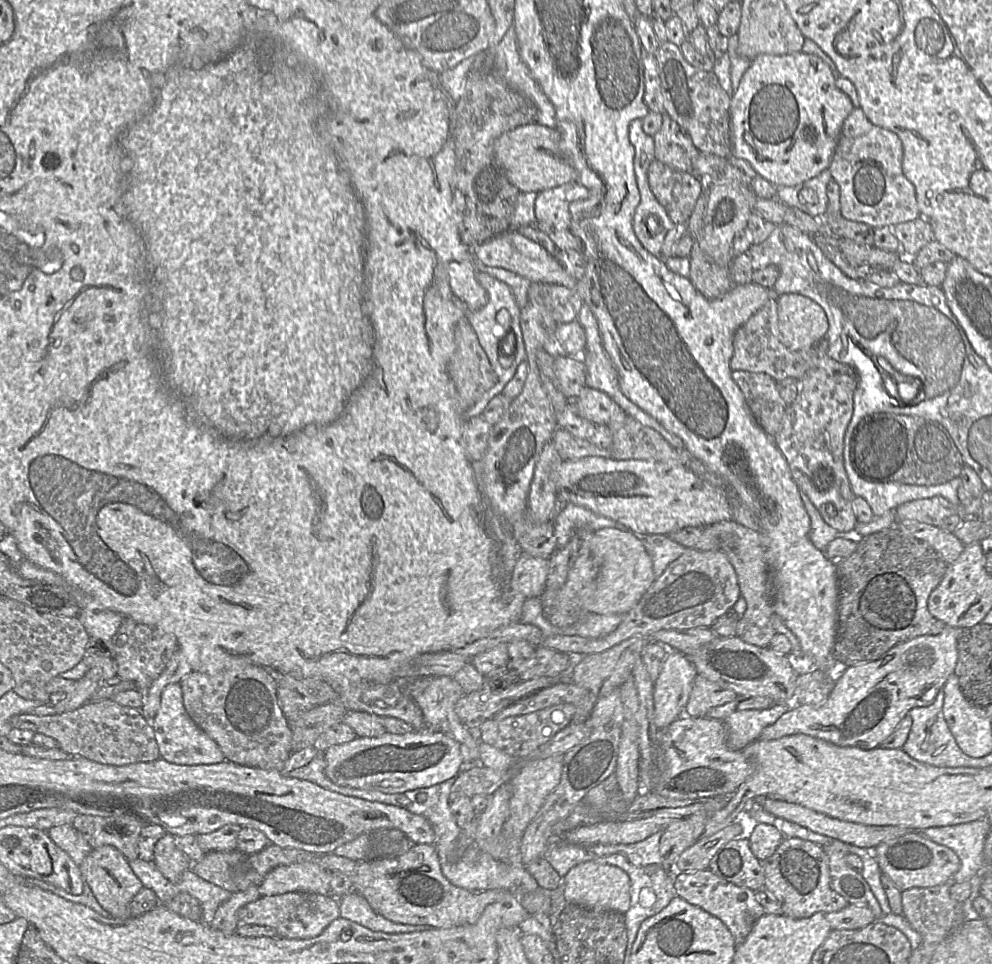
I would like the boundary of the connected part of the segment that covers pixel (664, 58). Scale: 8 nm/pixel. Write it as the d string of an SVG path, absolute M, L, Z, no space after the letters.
M670 41L660 43L656 52L664 113L691 138L699 152L729 157L732 155L729 95L713 72L694 68L683 57L680 47Z

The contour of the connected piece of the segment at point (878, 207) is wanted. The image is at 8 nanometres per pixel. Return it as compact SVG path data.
M860 108L845 119L827 170L840 190L841 216L873 228L911 221L921 217L913 184L902 171L903 147L892 131L874 125Z

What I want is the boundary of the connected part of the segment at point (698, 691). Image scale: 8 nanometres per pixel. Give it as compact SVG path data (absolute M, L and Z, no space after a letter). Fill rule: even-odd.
M697 674L684 714L693 718L706 717L714 707L732 702L737 694Z

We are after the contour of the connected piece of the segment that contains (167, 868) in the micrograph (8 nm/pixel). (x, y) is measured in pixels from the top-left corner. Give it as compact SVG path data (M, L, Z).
M165 834L154 847L153 860L157 869L171 883L177 883L181 874L191 867L192 862L175 842L175 836Z

